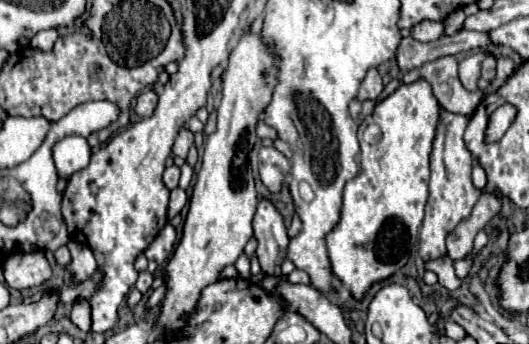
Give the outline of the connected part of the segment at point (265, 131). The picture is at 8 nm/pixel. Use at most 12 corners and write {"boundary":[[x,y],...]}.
{"boundary":[[262,119],[256,125],[258,141],[278,138],[276,131],[268,127]]}

